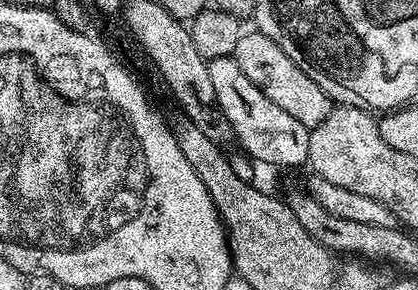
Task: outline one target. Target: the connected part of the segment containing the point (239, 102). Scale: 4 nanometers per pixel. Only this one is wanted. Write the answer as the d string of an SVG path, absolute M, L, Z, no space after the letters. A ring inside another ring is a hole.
M232 56L227 58L214 58L209 62L211 84L215 87L215 100L231 120L233 137L239 143L240 149L254 163L266 162L269 166L305 166L309 161L309 129L299 120L294 120L288 112L283 112L247 76L243 76L239 64L235 64Z

